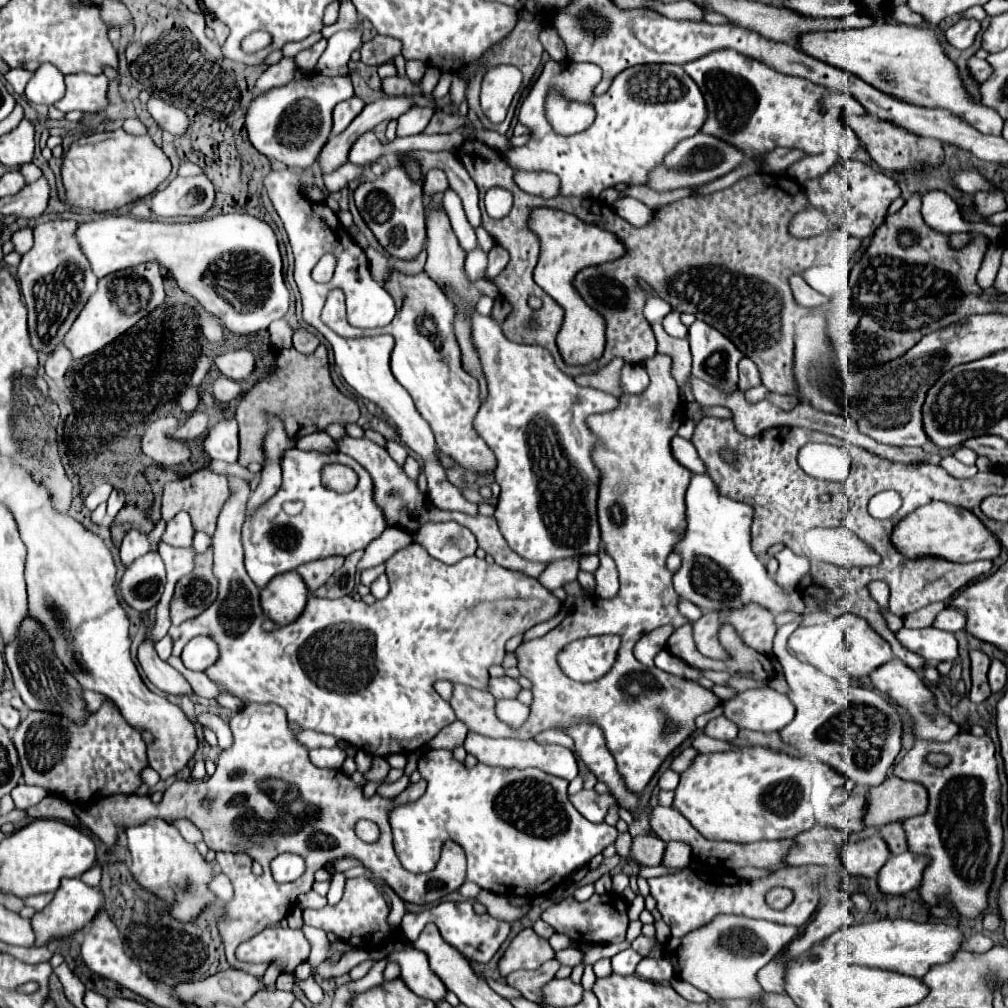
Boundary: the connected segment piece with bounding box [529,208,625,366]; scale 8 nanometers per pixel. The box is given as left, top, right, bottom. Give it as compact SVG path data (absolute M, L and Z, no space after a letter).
M551 208L531 210L529 228L541 242L541 256L535 268L535 282L565 310L565 318L557 336L559 352L563 360L571 366L591 364L593 360L603 356L605 324L603 324L603 316L599 316L599 312L595 312L581 300L581 296L577 294L571 282L581 268L617 260L619 256L625 254L625 246L611 232L599 226L591 226L573 214L551 210Z

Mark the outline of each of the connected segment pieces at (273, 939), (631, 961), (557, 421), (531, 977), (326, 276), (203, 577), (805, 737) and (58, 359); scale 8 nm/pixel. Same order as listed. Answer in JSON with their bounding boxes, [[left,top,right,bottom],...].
[[237,926,309,974],[611,948,641,976],[471,312,619,563],[506,960,559,1004],[313,254,337,282],[171,550,217,626],[773,622,903,786],[45,344,73,380]]

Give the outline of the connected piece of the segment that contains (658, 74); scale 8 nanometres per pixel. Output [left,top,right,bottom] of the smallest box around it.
[503,60,707,198]

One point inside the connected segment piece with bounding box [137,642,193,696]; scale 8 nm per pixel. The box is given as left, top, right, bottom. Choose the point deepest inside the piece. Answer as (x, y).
(166, 678)

